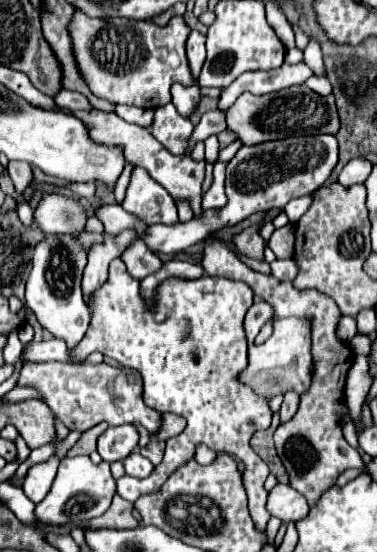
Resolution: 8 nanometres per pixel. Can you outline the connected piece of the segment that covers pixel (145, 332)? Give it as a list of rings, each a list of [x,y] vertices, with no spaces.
[[[114,259],[110,263],[108,271],[108,281],[94,291],[94,303],[88,303],[90,309],[90,327],[86,335],[82,337],[82,343],[70,351],[70,347],[62,345],[62,339],[50,339],[50,341],[32,341],[24,345],[24,351],[20,355],[22,363],[24,361],[70,361],[68,355],[78,355],[78,359],[86,359],[92,351],[100,351],[106,357],[116,359],[122,367],[134,369],[142,377],[142,399],[148,407],[160,411],[160,413],[176,413],[184,417],[186,429],[170,437],[166,441],[166,451],[164,459],[158,467],[154,467],[152,475],[146,479],[140,477],[120,477],[118,479],[118,495],[124,497],[130,503],[136,503],[142,495],[158,491],[162,483],[166,483],[168,475],[172,475],[182,463],[188,463],[194,457],[194,451],[198,445],[206,445],[214,449],[216,453],[228,453],[236,457],[238,461],[244,463],[244,489],[248,495],[248,509],[250,515],[258,527],[258,531],[266,531],[266,523],[270,519],[270,513],[266,511],[266,495],[268,491],[264,489],[264,481],[268,477],[268,465],[250,449],[248,441],[258,429],[270,427],[270,407],[268,401],[258,397],[250,387],[242,385],[236,381],[236,375],[246,367],[246,337],[242,329],[244,315],[248,307],[252,305],[252,289],[242,283],[242,281],[232,281],[224,277],[200,277],[196,281],[184,281],[184,279],[168,279],[166,283],[160,285],[158,291],[158,303],[154,309],[146,309],[146,305],[140,299],[140,283],[128,275],[122,259]]]

